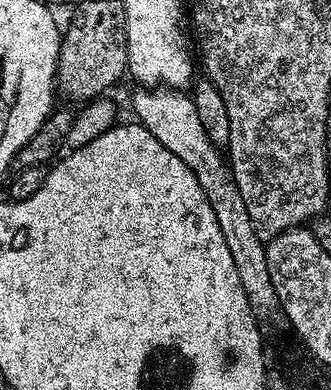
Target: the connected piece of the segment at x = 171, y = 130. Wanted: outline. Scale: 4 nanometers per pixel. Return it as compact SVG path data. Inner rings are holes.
M144 86L132 96L132 108L136 111L135 119L143 124L154 138L172 154L182 158L188 169L198 178L214 216L218 218L218 228L222 230L222 238L226 238L226 250L234 258L236 279L244 287L248 296L248 305L257 317L272 316L281 307L276 296L274 282L270 280L270 270L266 262L266 244L261 240L258 230L254 230L254 222L250 222L250 213L246 210L246 202L242 202L242 194L232 177L232 170L225 153L206 135L206 129L198 118L198 110L194 110L194 102L187 91L163 86Z

